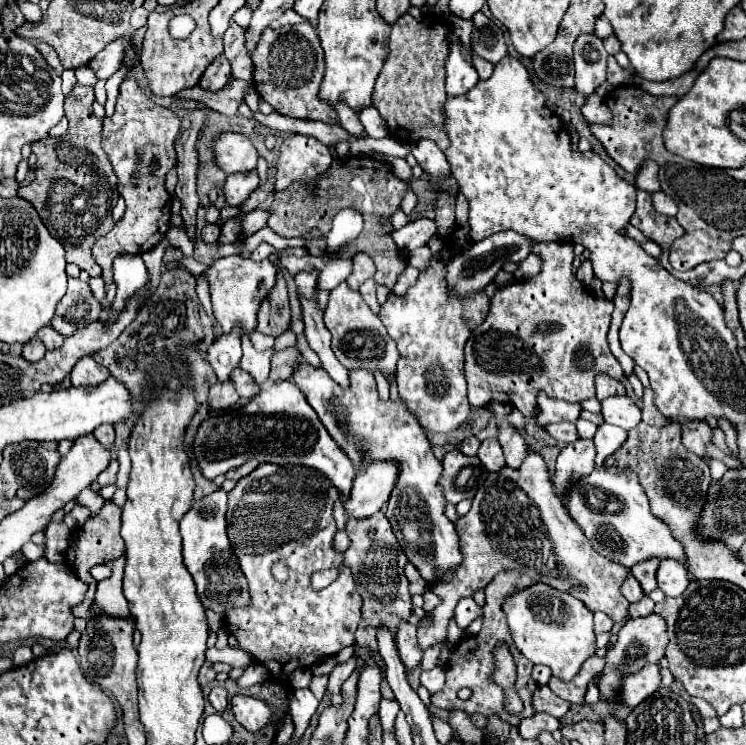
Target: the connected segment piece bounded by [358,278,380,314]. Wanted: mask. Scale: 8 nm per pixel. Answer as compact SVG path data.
M368 278L368 280L360 286L358 292L360 292L362 298L366 300L366 304L372 308L372 312L378 314L378 312L380 312L380 304L378 304L378 300L376 300L376 282L374 282L372 278Z

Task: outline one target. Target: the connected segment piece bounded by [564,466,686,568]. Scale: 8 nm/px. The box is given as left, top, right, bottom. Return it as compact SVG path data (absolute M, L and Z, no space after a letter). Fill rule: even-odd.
M602 466L580 480L580 494L570 490L570 496L566 496L564 504L574 522L584 530L586 538L592 540L594 550L616 564L632 568L634 564L650 558L674 558L686 564L684 544L672 536L672 530L666 526L666 522L650 512L638 476L632 472Z

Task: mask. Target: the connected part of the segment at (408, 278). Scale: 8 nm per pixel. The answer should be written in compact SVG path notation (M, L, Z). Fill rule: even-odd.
M408 266L400 276L398 276L398 282L396 282L396 286L394 286L394 294L398 294L398 296L404 296L406 294L406 290L416 282L416 278L418 278L418 268L414 268L414 266Z

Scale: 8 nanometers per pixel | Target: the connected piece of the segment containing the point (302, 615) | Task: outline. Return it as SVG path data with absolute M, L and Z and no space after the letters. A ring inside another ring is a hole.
M262 464L248 476L240 478L234 490L228 492L228 536L234 552L238 554L242 572L250 582L250 594L254 596L254 604L250 604L250 608L238 608L238 612L228 612L226 626L238 638L238 648L246 650L260 664L264 664L270 676L286 676L296 668L332 658L344 646L354 644L354 632L360 622L362 598L356 592L350 568L342 564L342 554L336 552L332 546L336 534L332 508L338 498L340 490L322 472L306 468L302 464ZM280 558L284 558L290 568L290 578L286 584L276 582L270 574L272 564ZM324 568L338 568L338 578L322 590L310 588L310 576L316 570Z

